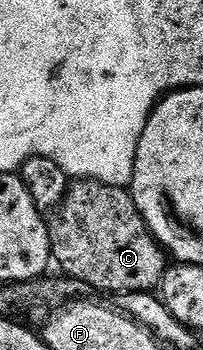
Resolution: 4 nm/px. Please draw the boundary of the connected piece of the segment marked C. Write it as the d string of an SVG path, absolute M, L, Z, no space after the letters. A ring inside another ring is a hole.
M86 179L76 180L68 188L63 202L54 210L53 216L49 221L51 256L54 264L59 264L70 280L84 281L88 290L96 289L99 293L115 293L114 295L146 293L162 282L163 273L169 268L168 254L149 231L145 219L141 219L137 203L133 203L130 192L124 186L106 185Z

